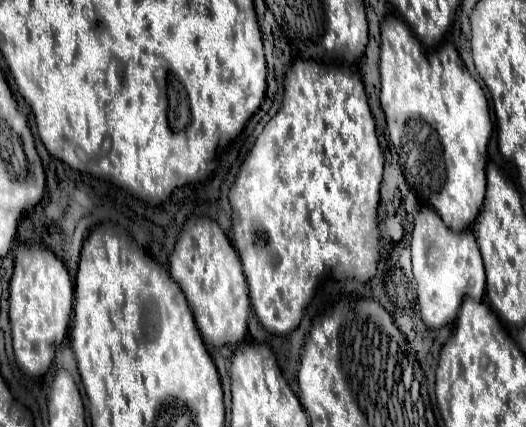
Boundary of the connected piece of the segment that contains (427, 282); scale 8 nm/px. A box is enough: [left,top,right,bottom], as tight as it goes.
[412,208,484,330]

